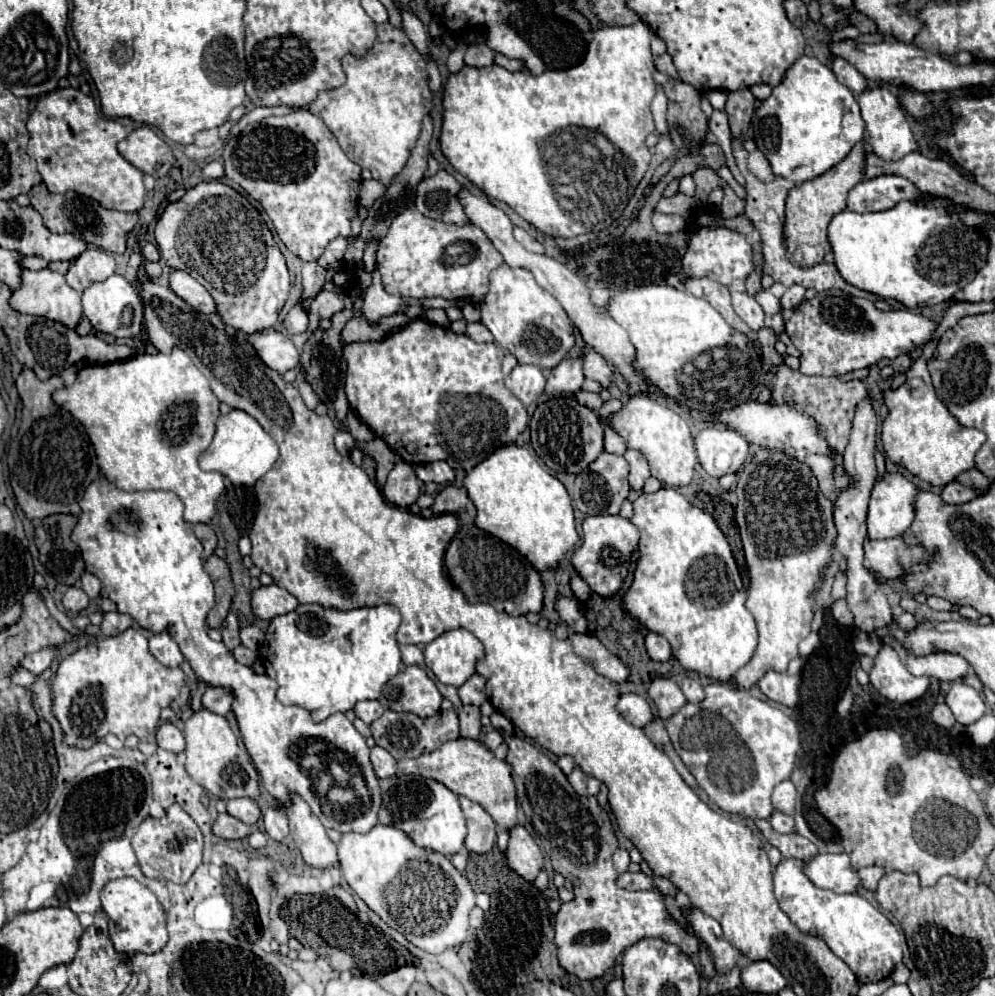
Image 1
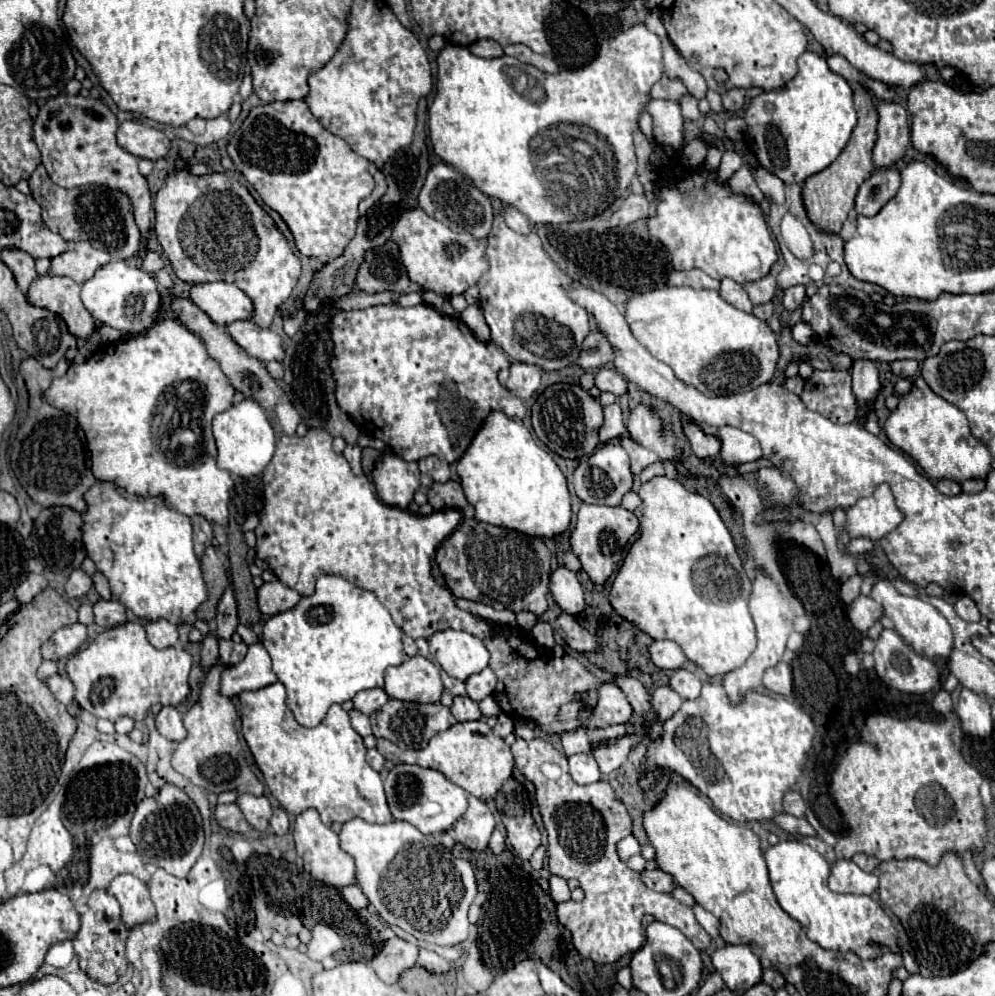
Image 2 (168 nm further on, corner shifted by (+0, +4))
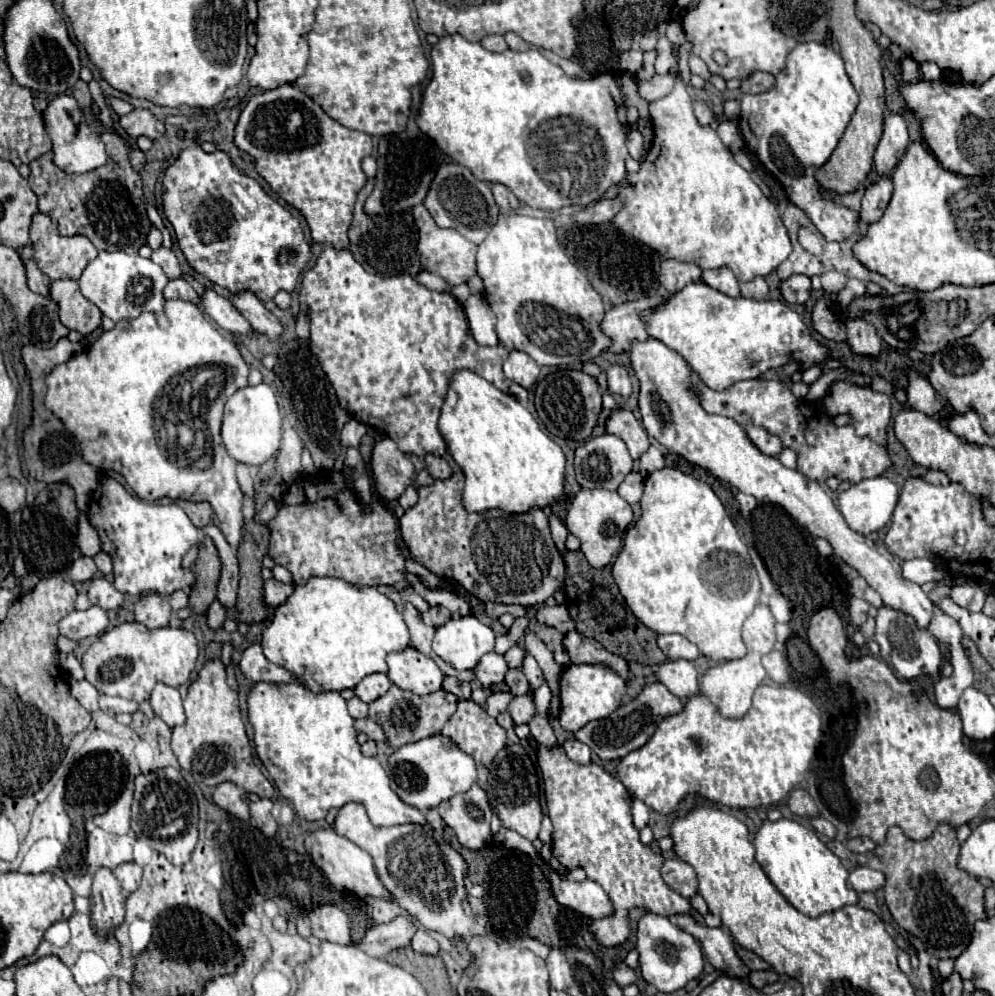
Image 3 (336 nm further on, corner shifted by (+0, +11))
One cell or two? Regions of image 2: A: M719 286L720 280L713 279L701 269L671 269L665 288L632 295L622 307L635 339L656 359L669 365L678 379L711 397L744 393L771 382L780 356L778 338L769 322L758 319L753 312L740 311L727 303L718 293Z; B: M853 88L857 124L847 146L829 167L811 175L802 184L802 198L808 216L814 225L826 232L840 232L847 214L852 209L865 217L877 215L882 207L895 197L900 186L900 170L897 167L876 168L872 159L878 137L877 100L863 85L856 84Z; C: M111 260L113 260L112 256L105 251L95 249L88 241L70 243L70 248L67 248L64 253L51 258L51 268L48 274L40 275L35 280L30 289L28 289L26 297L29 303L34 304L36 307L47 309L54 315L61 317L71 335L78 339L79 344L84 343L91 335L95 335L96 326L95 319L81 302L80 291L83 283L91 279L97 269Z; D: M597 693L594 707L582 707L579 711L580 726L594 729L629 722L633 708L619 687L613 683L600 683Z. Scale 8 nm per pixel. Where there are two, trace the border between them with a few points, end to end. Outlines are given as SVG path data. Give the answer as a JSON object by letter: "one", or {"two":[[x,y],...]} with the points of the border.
{"A":{"two":[[666,286],[688,285],[694,288],[711,288],[717,291]]},"B":{"two":[[876,168],[858,187],[854,199],[854,208]]},"C":{"two":[[48,274],[68,276],[81,285]]},"D":"one"}

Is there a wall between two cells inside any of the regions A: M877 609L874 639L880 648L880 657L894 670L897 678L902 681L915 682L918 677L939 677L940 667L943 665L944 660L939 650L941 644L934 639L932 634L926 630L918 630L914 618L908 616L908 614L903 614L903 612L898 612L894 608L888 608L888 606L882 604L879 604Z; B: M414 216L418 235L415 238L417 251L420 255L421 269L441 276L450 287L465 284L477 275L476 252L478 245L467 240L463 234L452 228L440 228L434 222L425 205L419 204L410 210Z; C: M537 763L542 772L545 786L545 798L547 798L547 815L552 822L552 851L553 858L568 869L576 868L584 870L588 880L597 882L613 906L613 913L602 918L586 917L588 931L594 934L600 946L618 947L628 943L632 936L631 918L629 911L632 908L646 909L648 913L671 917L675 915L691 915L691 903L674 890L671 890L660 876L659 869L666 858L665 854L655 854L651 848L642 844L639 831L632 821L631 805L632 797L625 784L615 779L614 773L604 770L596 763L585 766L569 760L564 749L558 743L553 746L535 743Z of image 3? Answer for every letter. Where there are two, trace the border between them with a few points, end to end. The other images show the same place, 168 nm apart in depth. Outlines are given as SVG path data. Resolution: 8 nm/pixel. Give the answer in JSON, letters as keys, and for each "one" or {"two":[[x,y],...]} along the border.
{"A":"one","B":"one","C":"one"}

